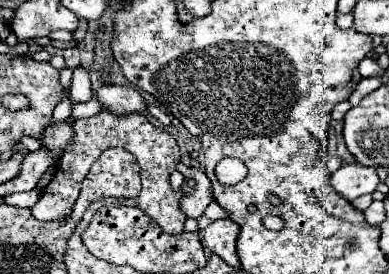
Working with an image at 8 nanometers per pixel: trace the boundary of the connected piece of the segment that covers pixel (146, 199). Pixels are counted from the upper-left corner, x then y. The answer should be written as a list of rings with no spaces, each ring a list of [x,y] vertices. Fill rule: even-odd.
[[[106,109],[100,111],[98,115],[78,119],[72,129],[74,129],[74,141],[62,153],[62,159],[58,161],[58,167],[54,173],[54,179],[42,191],[40,201],[30,209],[30,213],[36,219],[50,221],[50,219],[60,219],[62,215],[66,215],[76,203],[76,197],[80,193],[80,185],[90,171],[90,165],[100,157],[100,153],[106,151],[106,147],[122,147],[138,159],[140,177],[142,177],[142,191],[134,199],[112,199],[112,203],[140,207],[142,211],[148,213],[148,217],[152,217],[156,223],[160,223],[166,233],[178,235],[183,232],[186,215],[180,211],[180,201],[186,193],[174,191],[170,187],[170,173],[176,171],[176,165],[180,163],[178,143],[170,133],[152,125],[148,121],[148,117],[142,113],[128,113],[128,115],[116,117]]]

